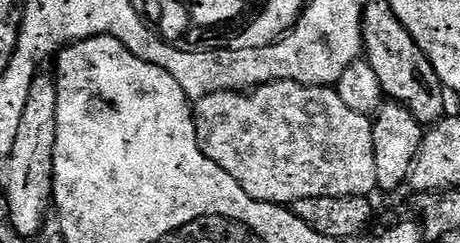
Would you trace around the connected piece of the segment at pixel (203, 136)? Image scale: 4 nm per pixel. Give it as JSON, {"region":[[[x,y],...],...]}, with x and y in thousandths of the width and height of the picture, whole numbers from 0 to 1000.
{"region":[[[589,333],[546,374],[446,383],[424,420],[422,494],[426,568],[443,646],[500,720],[500,737],[554,827],[630,852],[648,819],[800,811],[820,790],[809,498],[761,457],[728,362]]]}

